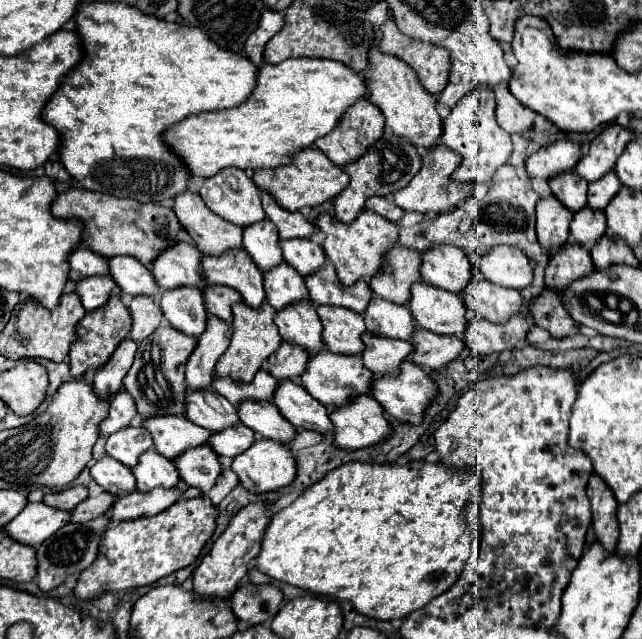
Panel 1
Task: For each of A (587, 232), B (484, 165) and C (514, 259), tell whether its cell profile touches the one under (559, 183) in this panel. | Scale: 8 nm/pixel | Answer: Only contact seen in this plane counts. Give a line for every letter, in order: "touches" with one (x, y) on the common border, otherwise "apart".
A: touches (580, 209)
B: apart
C: apart

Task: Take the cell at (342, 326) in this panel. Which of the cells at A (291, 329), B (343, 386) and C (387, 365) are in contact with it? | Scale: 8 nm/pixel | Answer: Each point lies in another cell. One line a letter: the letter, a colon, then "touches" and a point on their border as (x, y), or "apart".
A: touches (322, 327)
B: touches (341, 354)
C: touches (364, 343)

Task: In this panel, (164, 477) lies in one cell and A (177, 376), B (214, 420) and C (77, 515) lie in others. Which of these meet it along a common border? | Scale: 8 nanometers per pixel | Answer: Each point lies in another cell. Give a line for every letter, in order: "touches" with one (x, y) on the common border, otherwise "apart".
A: apart
B: apart
C: apart

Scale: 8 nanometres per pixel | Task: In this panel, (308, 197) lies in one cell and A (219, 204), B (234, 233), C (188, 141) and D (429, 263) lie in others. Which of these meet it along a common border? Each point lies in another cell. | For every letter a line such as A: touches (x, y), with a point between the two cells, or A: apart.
A: touches (256, 185)
B: apart
C: touches (285, 165)
D: apart

